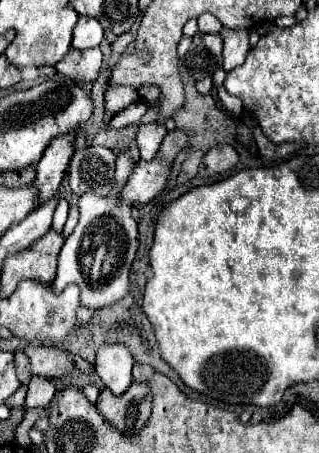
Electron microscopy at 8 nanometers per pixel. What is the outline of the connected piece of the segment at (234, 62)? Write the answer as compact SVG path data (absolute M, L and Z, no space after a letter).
M221 30L221 38L223 38L223 68L225 72L229 72L231 68L237 68L245 62L251 44L249 44L249 30Z

